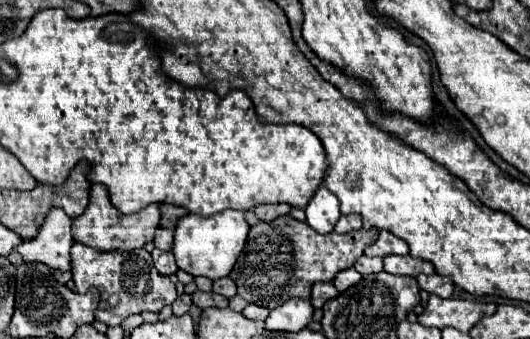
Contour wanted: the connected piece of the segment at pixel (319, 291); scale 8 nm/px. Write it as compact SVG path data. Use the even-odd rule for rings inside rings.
M315 283L313 295L311 295L311 305L313 305L315 309L321 309L329 299L333 299L333 297L337 297L337 295L339 295L339 293L337 293L337 289L335 289L333 283Z

